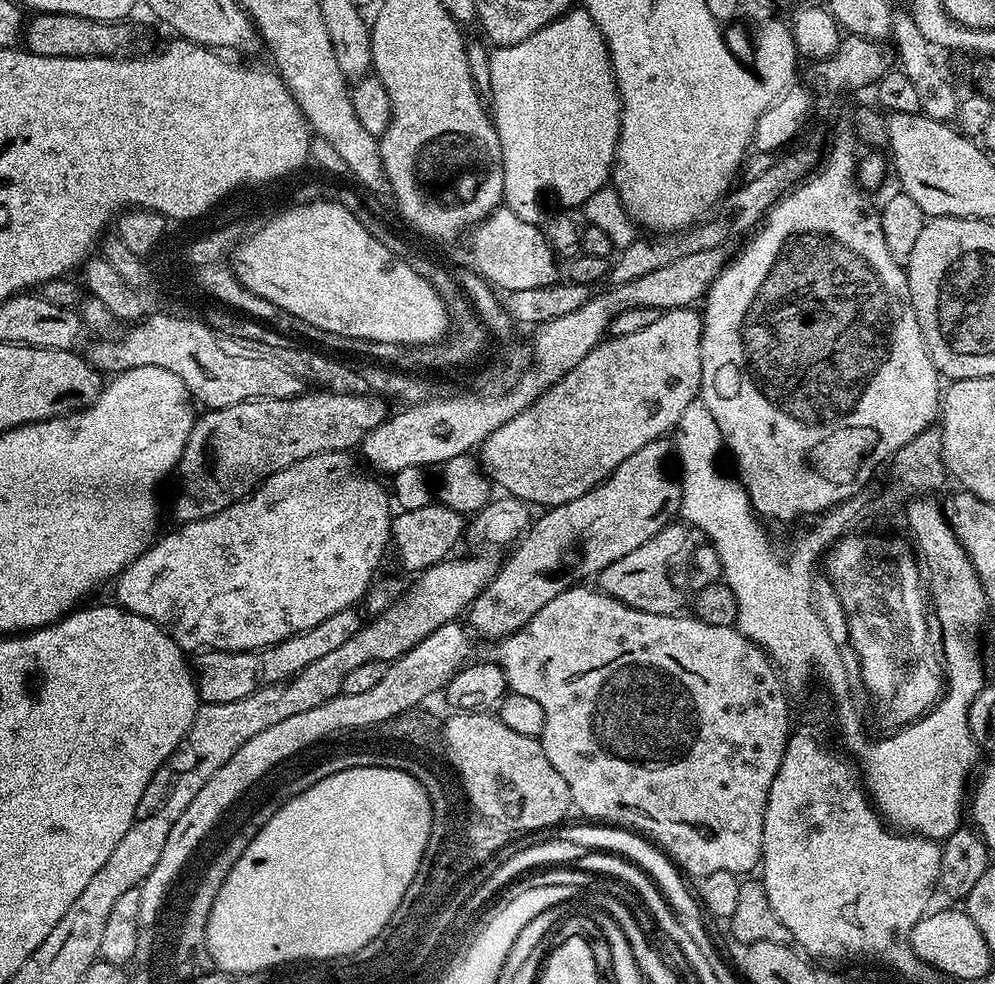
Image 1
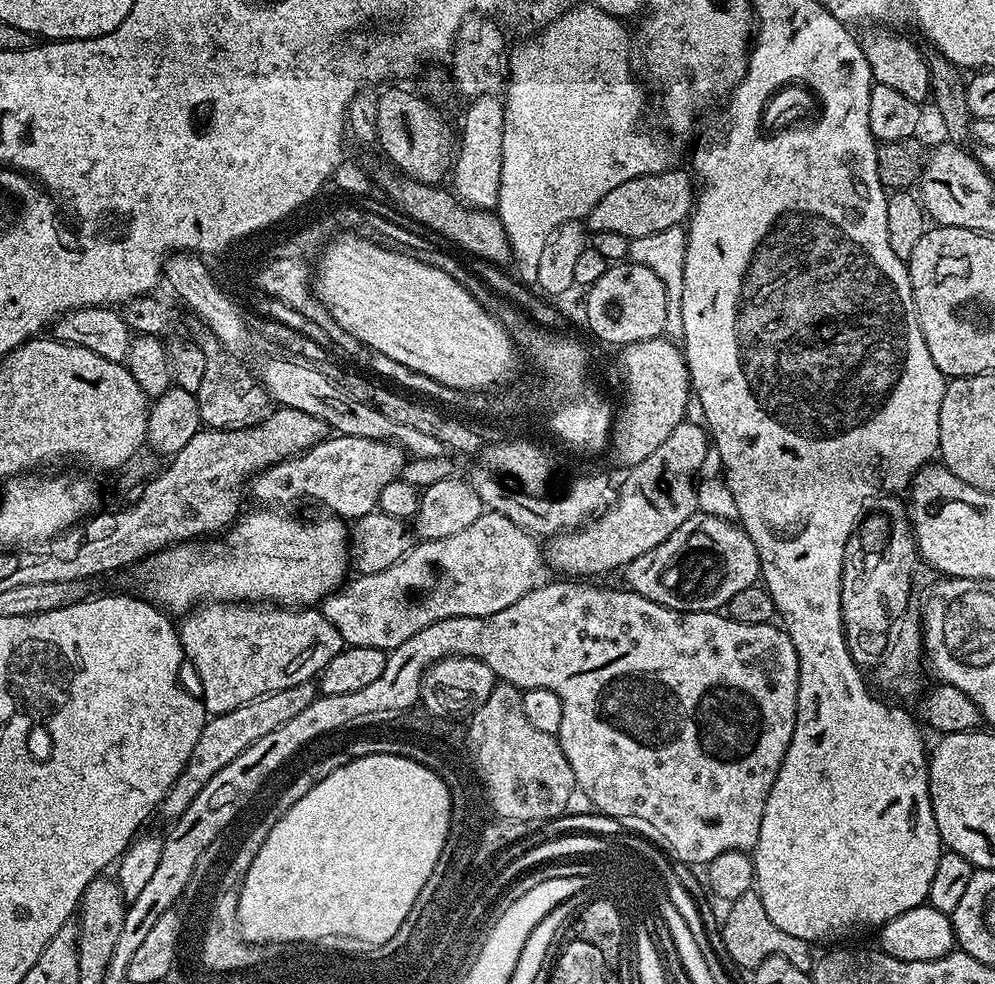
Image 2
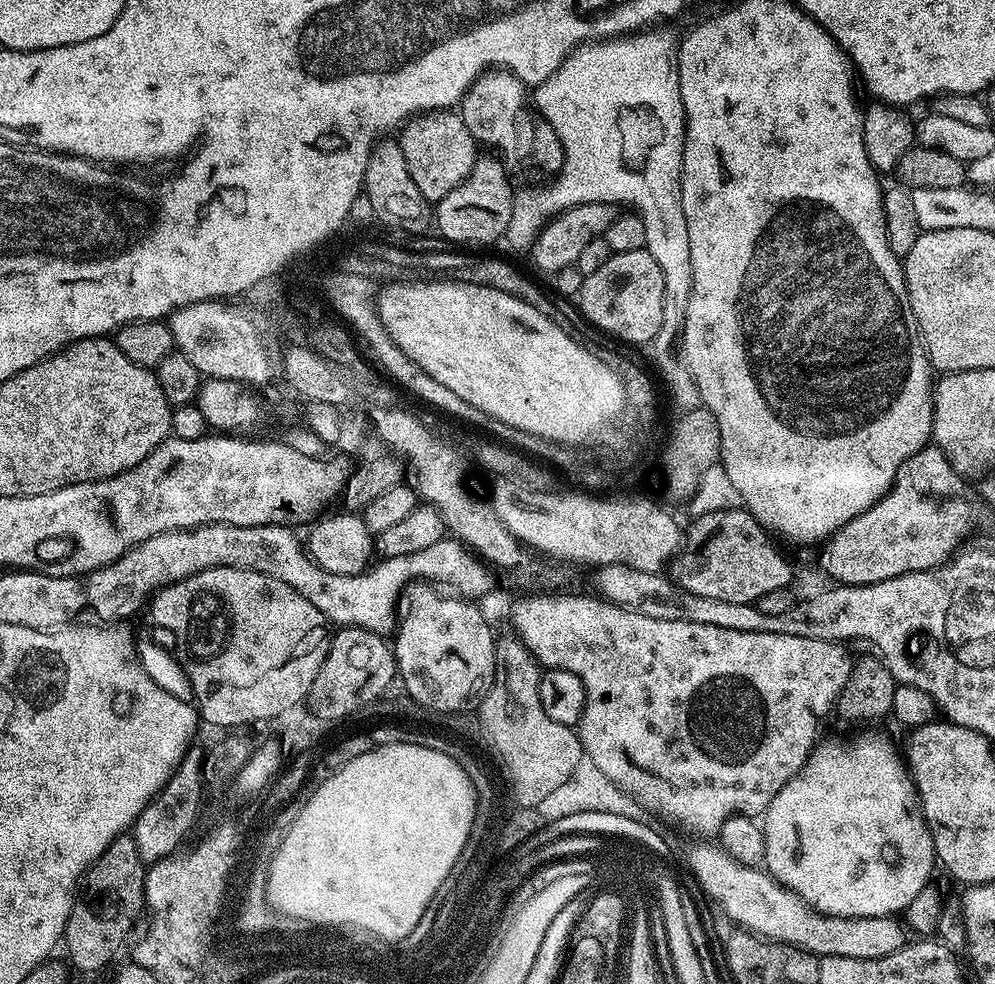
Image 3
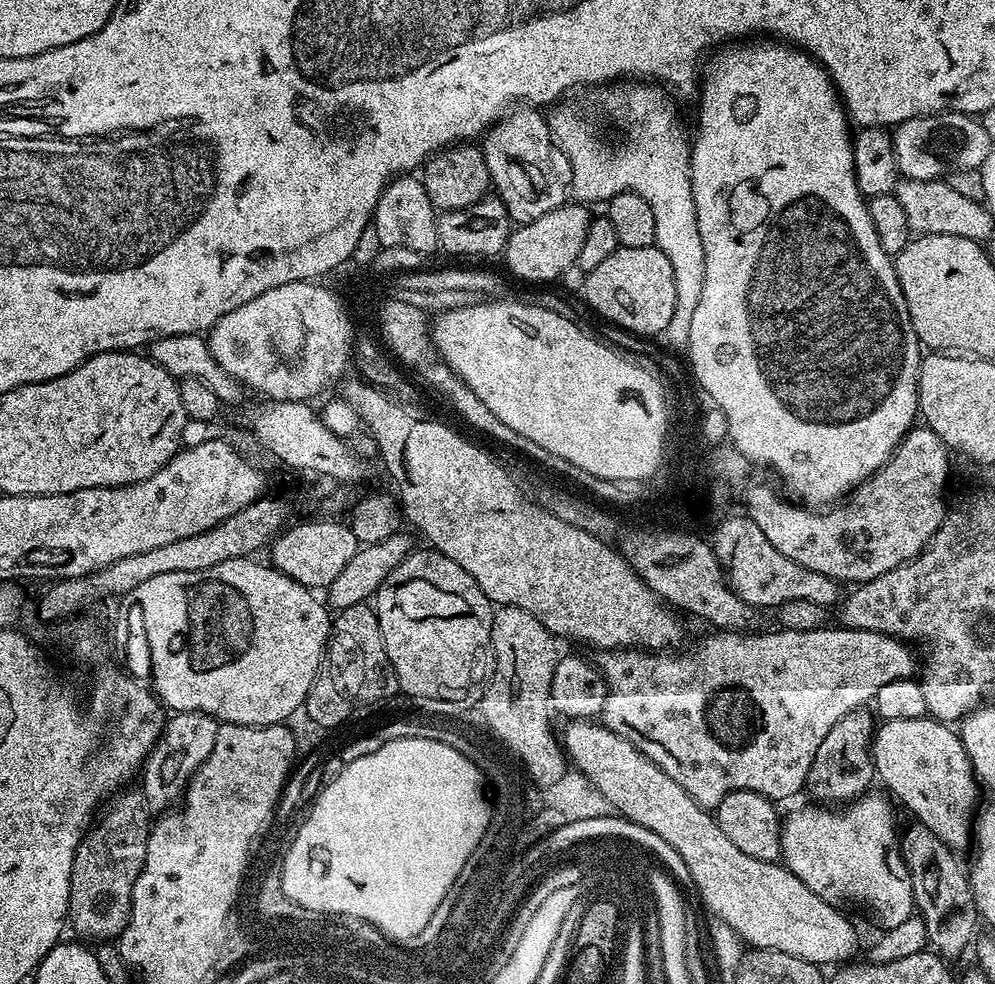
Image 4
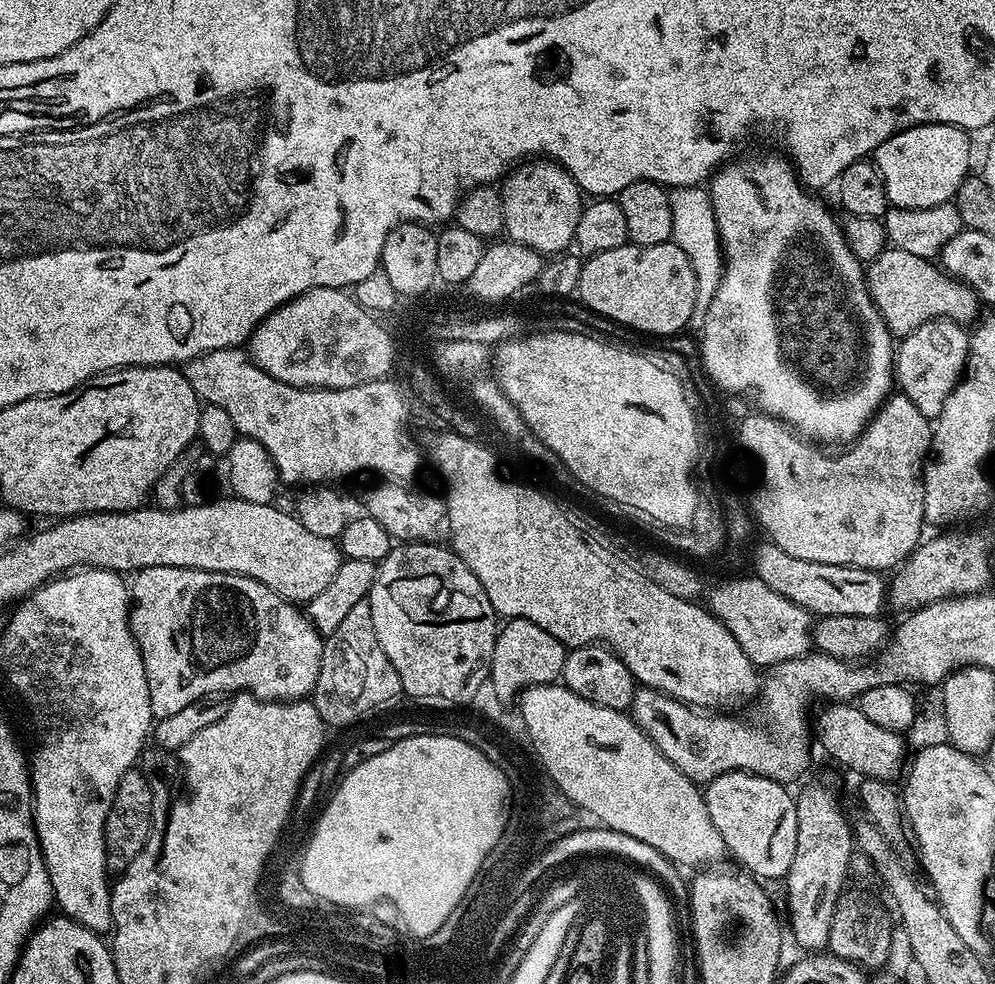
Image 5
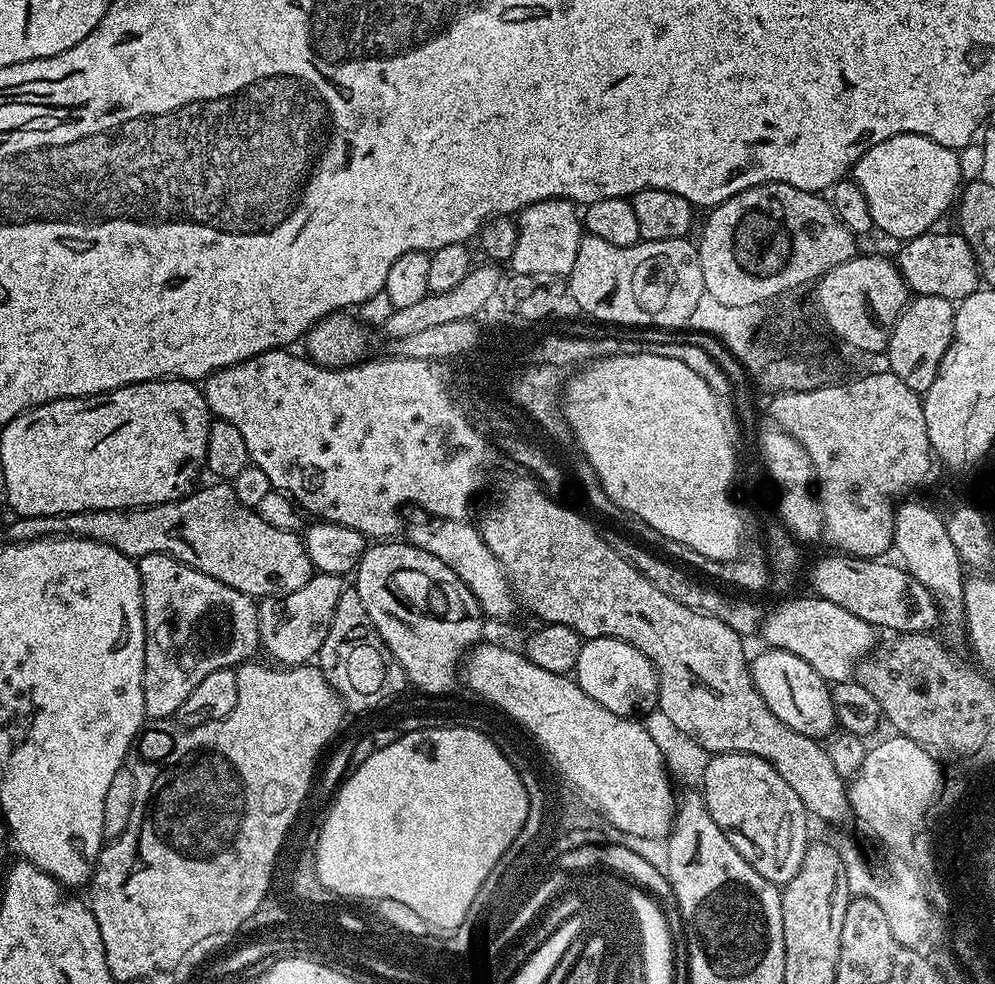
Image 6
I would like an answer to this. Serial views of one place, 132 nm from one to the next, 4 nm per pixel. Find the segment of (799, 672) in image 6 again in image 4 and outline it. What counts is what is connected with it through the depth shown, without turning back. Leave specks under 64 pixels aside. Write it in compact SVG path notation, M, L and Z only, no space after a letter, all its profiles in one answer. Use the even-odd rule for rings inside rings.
M928 716L886 720L875 729L871 749L872 765L876 767L876 780L884 783L889 788L887 791L897 801L900 799L916 815L913 817L922 826L928 827L945 846L953 850L960 850L967 844L969 847L973 843L974 817L978 812L978 781L976 772L972 769L972 762L966 754L966 746L960 741L960 733L955 727Z

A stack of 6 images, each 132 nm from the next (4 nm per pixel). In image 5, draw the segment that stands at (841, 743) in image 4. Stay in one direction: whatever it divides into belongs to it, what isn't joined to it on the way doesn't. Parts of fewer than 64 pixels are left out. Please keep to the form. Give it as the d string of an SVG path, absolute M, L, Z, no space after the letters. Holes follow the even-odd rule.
M808 784L796 796L798 810L798 846L794 846L794 862L786 877L788 883L788 920L792 923L792 936L796 944L808 954L819 953L828 947L830 922L841 893L848 883L848 867L852 864L854 853L854 828L848 825L848 816L836 797L836 792L828 784Z

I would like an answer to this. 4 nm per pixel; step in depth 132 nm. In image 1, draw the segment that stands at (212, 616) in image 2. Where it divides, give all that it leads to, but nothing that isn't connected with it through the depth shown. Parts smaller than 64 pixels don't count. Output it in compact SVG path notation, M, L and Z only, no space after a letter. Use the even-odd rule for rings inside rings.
M355 607L338 610L338 614L334 614L326 622L318 622L318 626L299 632L297 636L286 638L263 651L249 652L246 658L218 659L217 653L205 651L199 657L200 672L198 668L198 675L195 677L201 701L205 704L221 704L223 700L238 702L238 698L246 698L251 692L257 692L262 687L283 685L302 670L306 670L310 662L318 662L318 658L338 650L340 642L346 642L349 638L354 638L354 634L358 634L362 619L360 620L356 611Z

